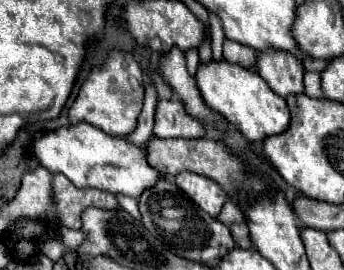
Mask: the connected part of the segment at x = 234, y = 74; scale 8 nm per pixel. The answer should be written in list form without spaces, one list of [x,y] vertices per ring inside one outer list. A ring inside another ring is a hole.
[[[210,61],[208,65],[198,65],[196,73],[198,89],[214,111],[218,111],[228,123],[232,123],[250,143],[264,141],[270,135],[280,135],[290,125],[290,111],[286,99],[280,99],[268,91],[268,85],[260,75],[248,71],[246,67],[228,61]]]

